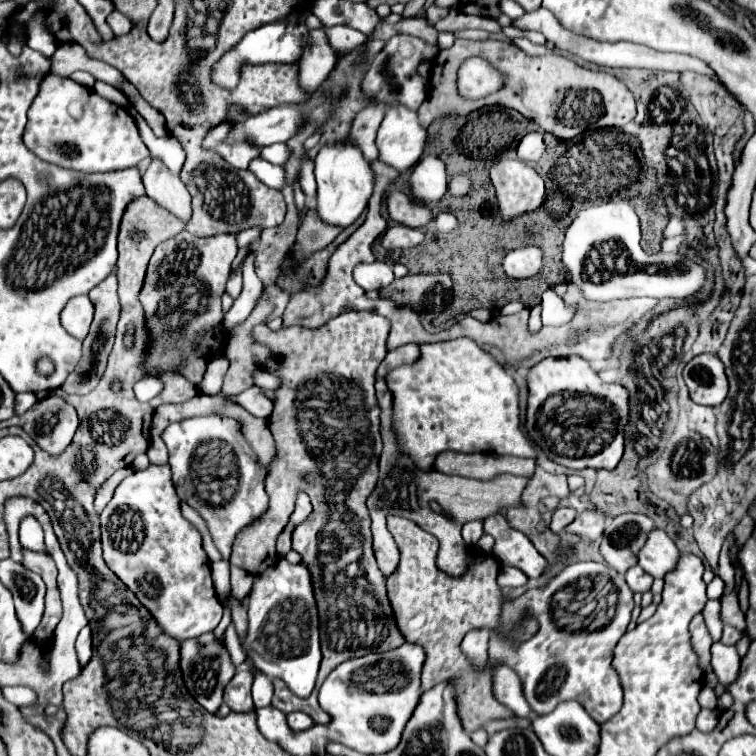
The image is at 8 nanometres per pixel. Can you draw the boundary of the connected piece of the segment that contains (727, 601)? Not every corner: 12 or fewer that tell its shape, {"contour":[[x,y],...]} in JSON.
{"contour":[[737,592],[721,598],[721,620],[741,632],[745,616],[739,610]]}

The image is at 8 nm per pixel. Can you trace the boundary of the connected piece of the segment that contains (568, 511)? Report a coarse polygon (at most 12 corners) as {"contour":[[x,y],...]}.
{"contour":[[557,508],[553,512],[549,530],[559,534],[573,522],[573,508]]}

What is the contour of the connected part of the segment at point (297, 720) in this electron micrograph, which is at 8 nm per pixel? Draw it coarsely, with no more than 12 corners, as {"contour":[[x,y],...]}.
{"contour":[[303,712],[287,715],[288,726],[303,731],[315,722]]}

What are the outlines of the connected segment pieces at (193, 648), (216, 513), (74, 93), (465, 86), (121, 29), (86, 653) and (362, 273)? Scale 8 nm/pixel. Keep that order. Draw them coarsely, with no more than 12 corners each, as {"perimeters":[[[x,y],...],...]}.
{"perimeters":[[[211,632],[181,642],[191,696],[215,714],[235,674]],[[235,418],[161,438],[179,498],[229,560],[269,508],[267,470]],[[55,74],[27,116],[25,146],[89,172],[150,152],[127,110]],[[483,58],[459,68],[459,92],[483,98],[503,86],[503,76]],[[119,10],[106,18],[113,34],[127,34],[131,20]],[[82,628],[76,643],[81,668],[92,657],[92,629]],[[385,262],[357,264],[355,282],[379,290],[393,282],[393,266]]]}

